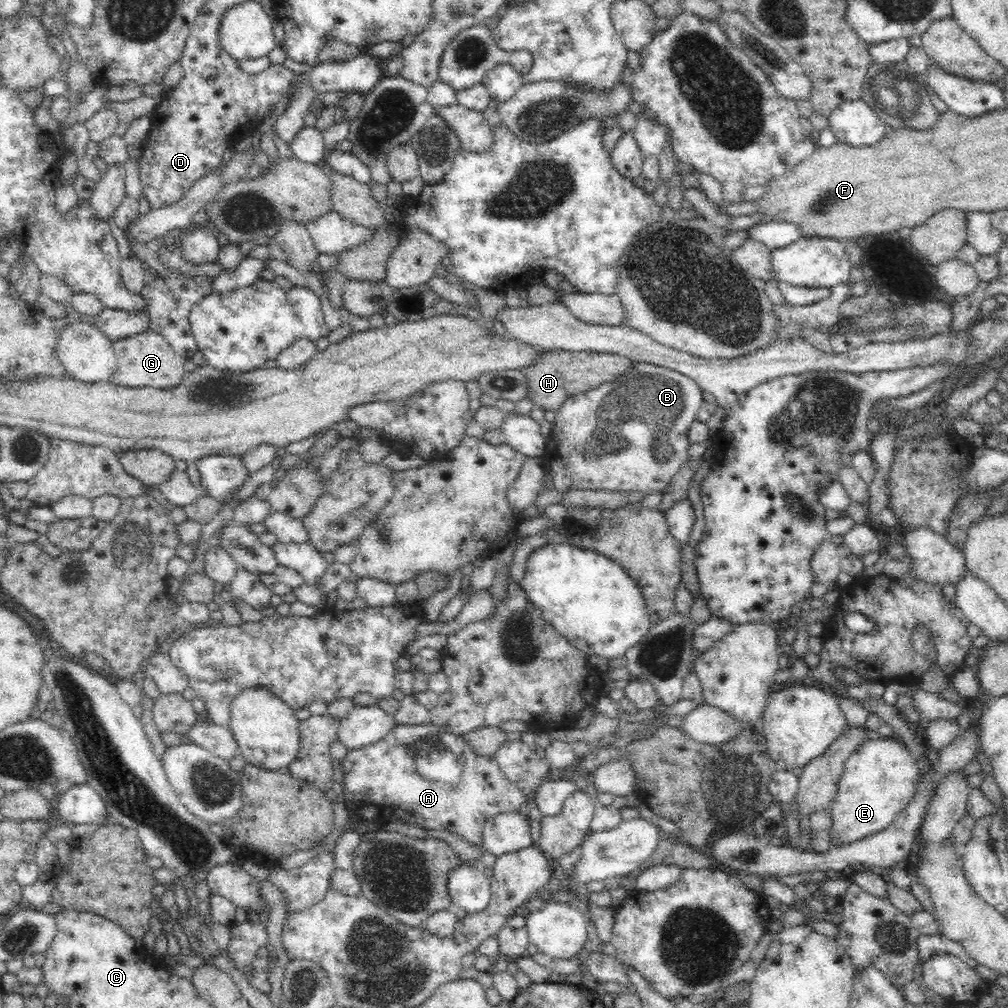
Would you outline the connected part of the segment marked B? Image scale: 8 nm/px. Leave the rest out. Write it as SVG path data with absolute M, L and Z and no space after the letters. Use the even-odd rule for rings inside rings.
M640 362L616 381L568 397L562 408L555 412L553 431L548 436L554 450L541 456L549 473L549 480L543 479L542 487L547 488L550 484L560 495L578 489L640 491L644 496L662 493L678 468L690 460L688 449L691 442L687 431L696 421L700 405L704 402L702 392L694 380L680 372Z

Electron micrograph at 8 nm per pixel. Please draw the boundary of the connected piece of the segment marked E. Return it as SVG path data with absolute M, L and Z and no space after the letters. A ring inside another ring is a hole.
M880 737L866 741L846 760L844 774L838 782L838 794L832 802L832 829L829 831L836 845L846 845L862 838L881 832L897 818L897 814L905 810L918 792L922 773L918 762L897 737Z

